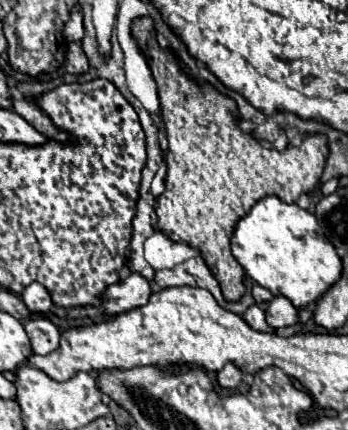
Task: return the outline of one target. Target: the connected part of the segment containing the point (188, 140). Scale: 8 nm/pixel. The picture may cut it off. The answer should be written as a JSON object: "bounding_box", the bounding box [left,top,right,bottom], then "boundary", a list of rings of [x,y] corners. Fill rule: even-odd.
{"bounding_box":[132,17,328,301],"boundary":[[[150,17],[134,19],[132,37],[146,57],[150,71],[154,71],[160,113],[170,143],[166,155],[166,191],[158,199],[156,227],[174,243],[186,243],[198,249],[218,279],[224,299],[238,301],[246,293],[244,269],[230,251],[230,237],[238,219],[266,195],[294,203],[302,193],[312,191],[320,181],[328,155],[326,137],[308,135],[300,147],[288,147],[280,153],[270,147],[264,149],[250,133],[238,129],[236,103],[232,99],[220,95],[212,85],[190,79],[180,69],[176,57],[160,49]]]}

